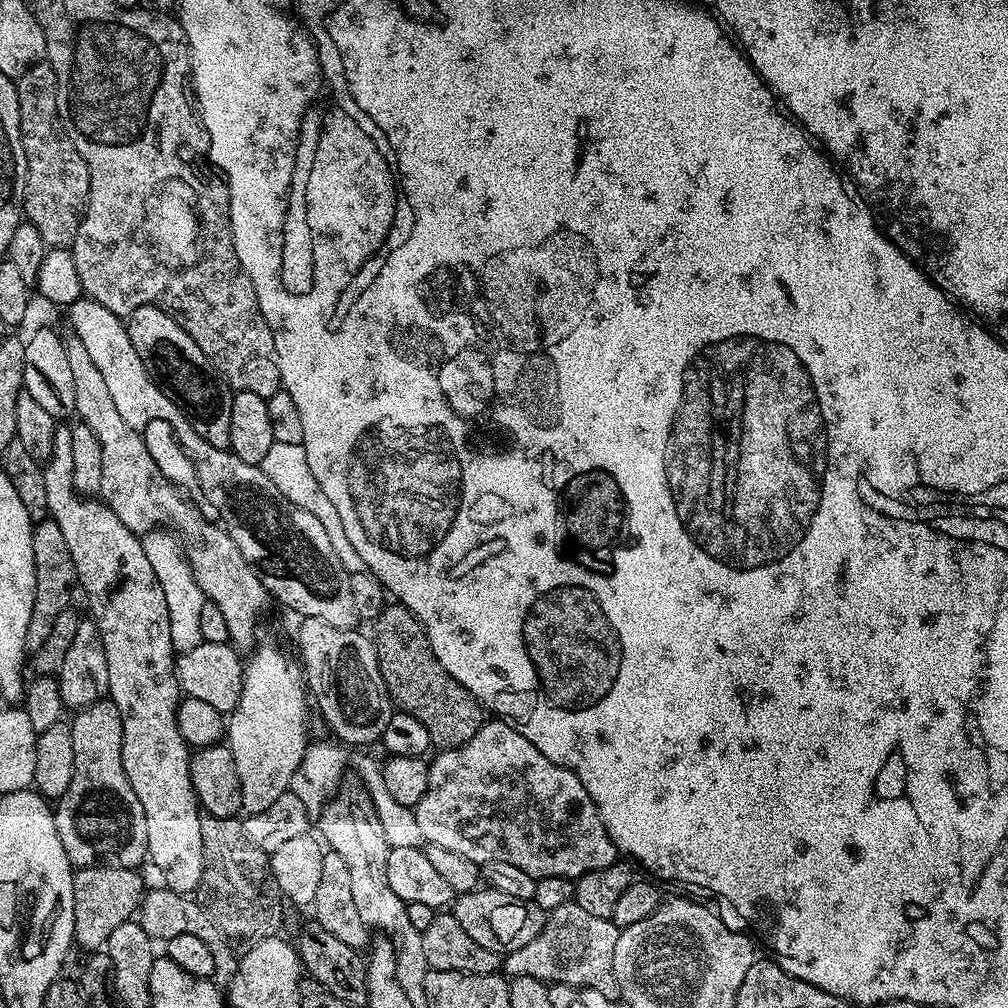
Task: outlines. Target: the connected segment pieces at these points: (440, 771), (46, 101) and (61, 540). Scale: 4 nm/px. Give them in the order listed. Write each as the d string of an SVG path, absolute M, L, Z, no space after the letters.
M489 719L465 744L437 751L435 755L428 764L426 794L422 794L422 802L414 809L428 844L454 850L481 866L486 862L510 862L510 866L518 866L518 870L526 870L526 874L537 878L579 878L617 863L616 843L610 838L590 794L586 794L586 786L578 782L570 769L550 762L534 742L522 738L503 719Z
M47 62L30 64L16 80L20 137L22 150L26 154L26 190L22 212L27 223L42 234L45 245L63 248L71 245L88 209L90 174L82 154L78 154L78 146L70 142L70 134L66 134L58 114L57 86L58 78L52 65Z
M51 518L42 520L33 527L32 545L34 546L36 589L34 590L34 610L30 614L30 626L26 630L26 646L29 653L36 652L38 646L46 642L46 637L50 635L50 629L54 627L58 614L69 611L71 604L68 603L72 600L72 591L75 593L78 588L74 558L70 558L66 538L55 520Z

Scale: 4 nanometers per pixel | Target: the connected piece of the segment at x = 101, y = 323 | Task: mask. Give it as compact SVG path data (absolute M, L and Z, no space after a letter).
M81 298L73 304L67 305L68 324L71 335L77 336L86 346L86 354L90 354L94 366L102 370L102 379L113 396L114 406L118 414L125 419L126 424L132 429L141 432L151 420L164 419L172 426L175 436L181 435L182 427L187 424L185 415L181 408L175 406L157 386L154 379L148 375L142 358L130 342L127 325L121 317L114 315L106 306L102 306L97 300Z

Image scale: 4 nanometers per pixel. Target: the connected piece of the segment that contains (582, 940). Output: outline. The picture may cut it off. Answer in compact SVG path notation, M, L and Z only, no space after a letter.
M575 902L563 904L547 913L544 928L534 942L503 957L502 968L509 977L538 978L549 986L569 984L575 988L593 988L614 1000L620 996L614 974L614 946L618 946L619 937L620 929L612 919L598 918Z

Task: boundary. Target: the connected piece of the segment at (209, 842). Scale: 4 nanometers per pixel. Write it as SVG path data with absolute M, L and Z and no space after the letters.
M204 812L201 813L199 825L201 827L203 872L202 880L196 891L196 898L214 922L221 939L226 942L228 940L239 949L238 951L242 952L268 937L277 935L278 922L269 912L272 904L271 892L274 892L269 853L259 850L258 846L254 846L249 839L245 838L243 823L237 817L210 815Z

